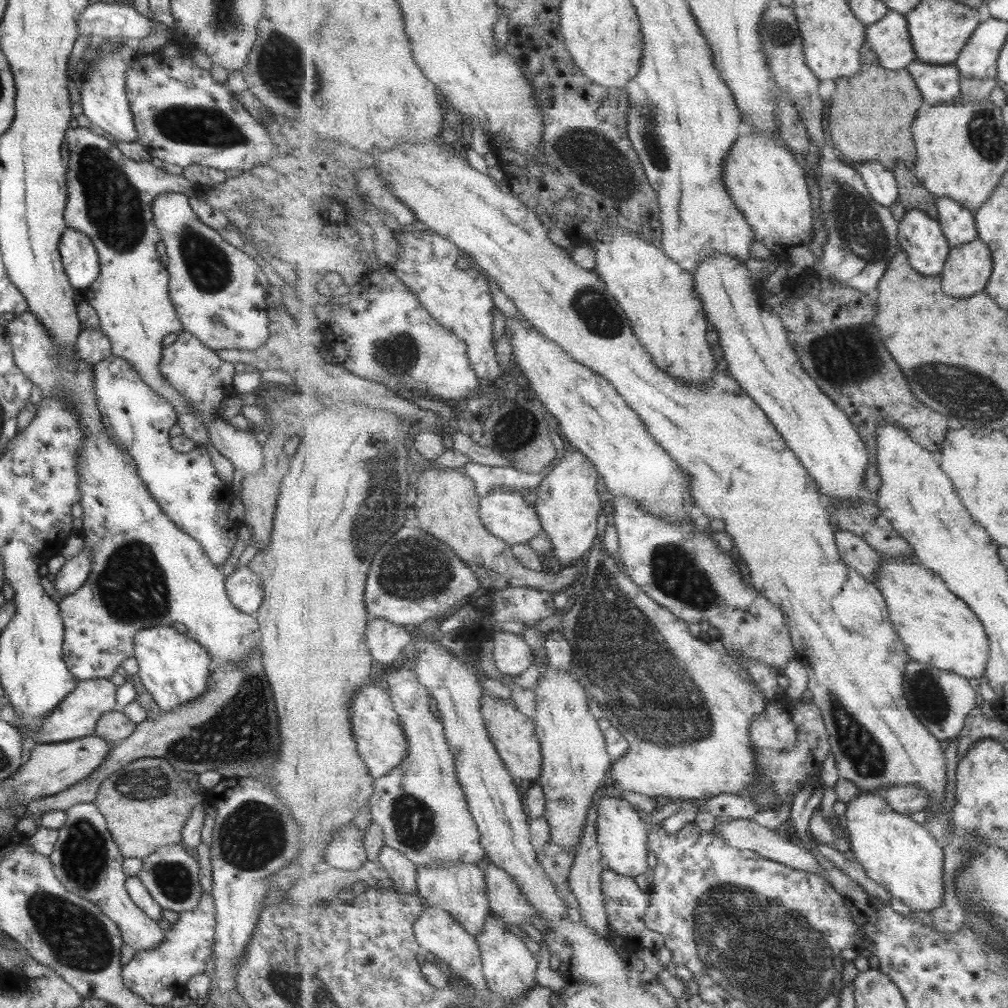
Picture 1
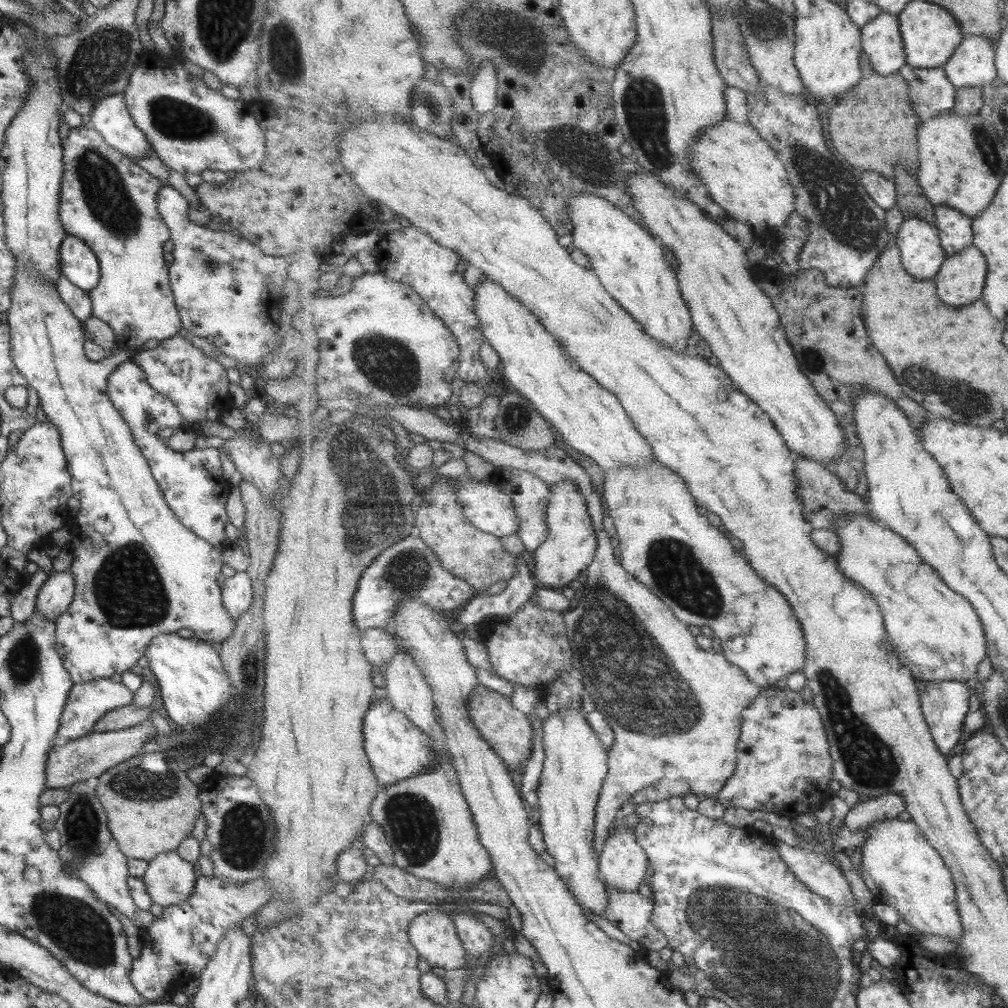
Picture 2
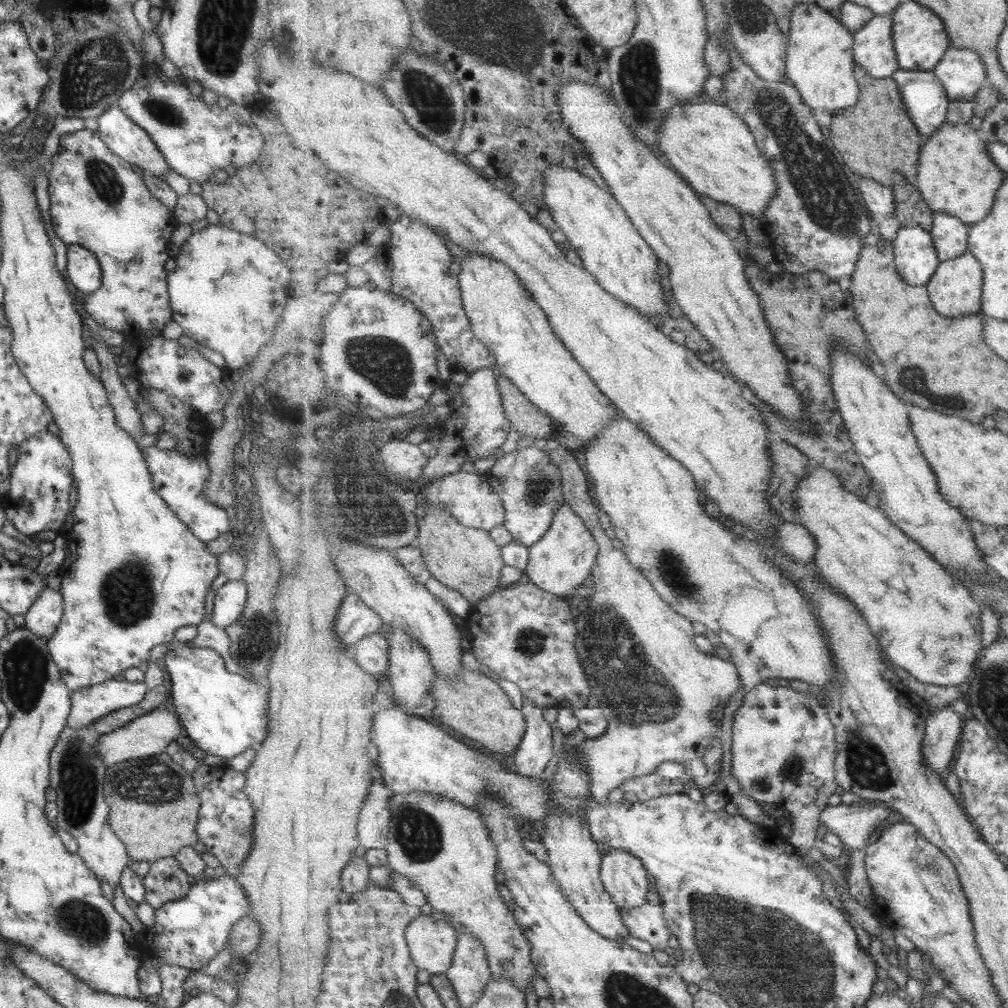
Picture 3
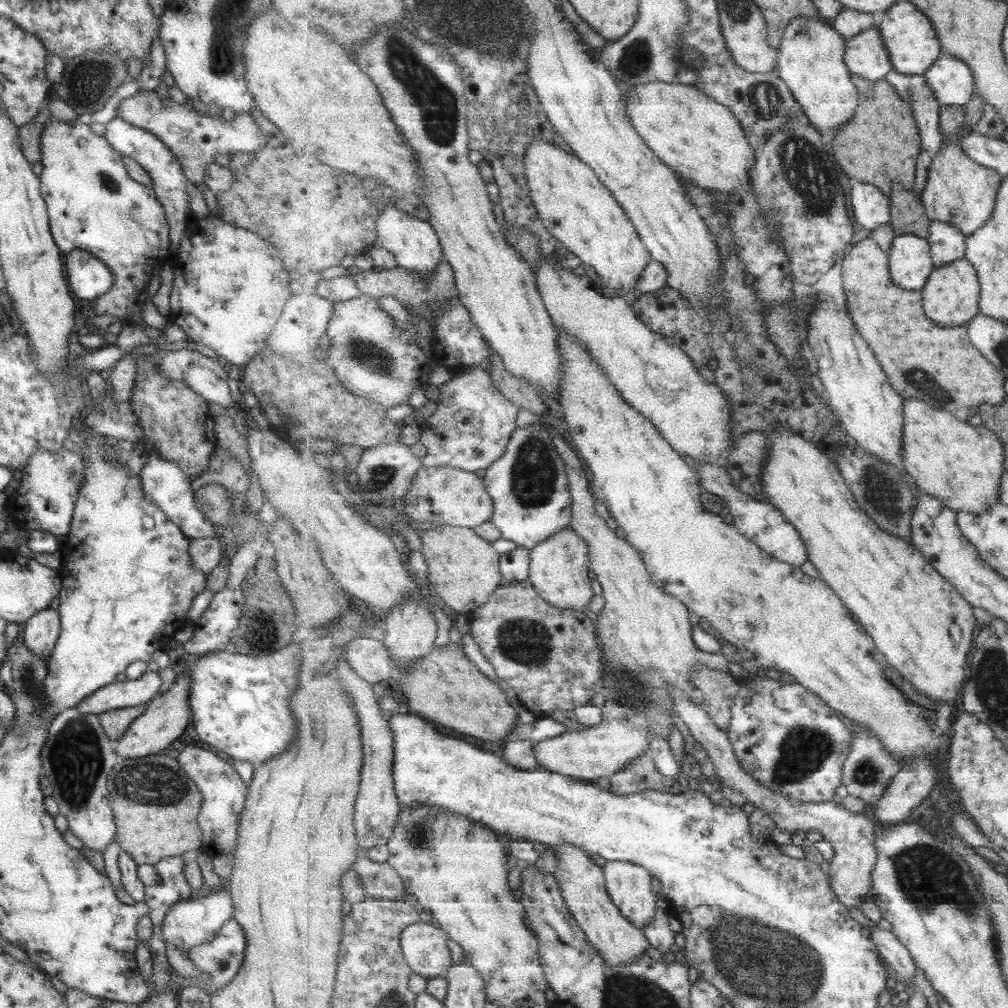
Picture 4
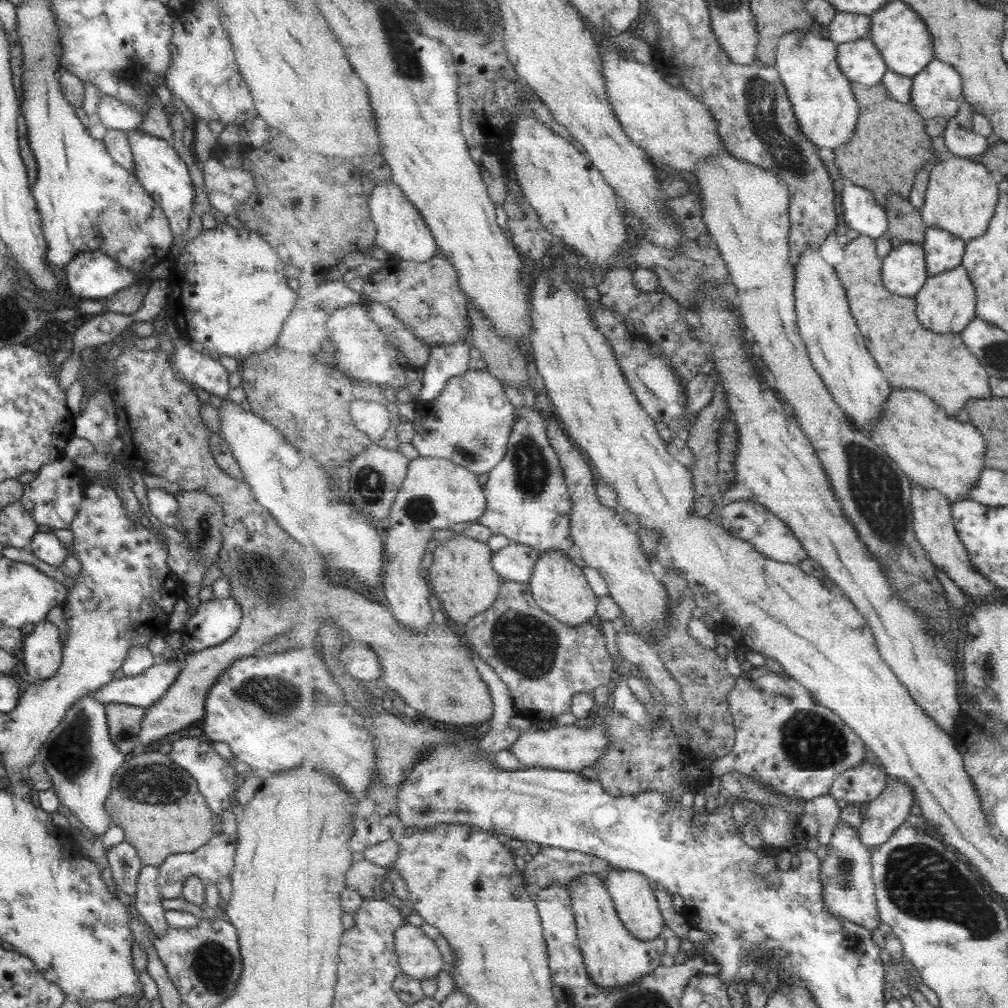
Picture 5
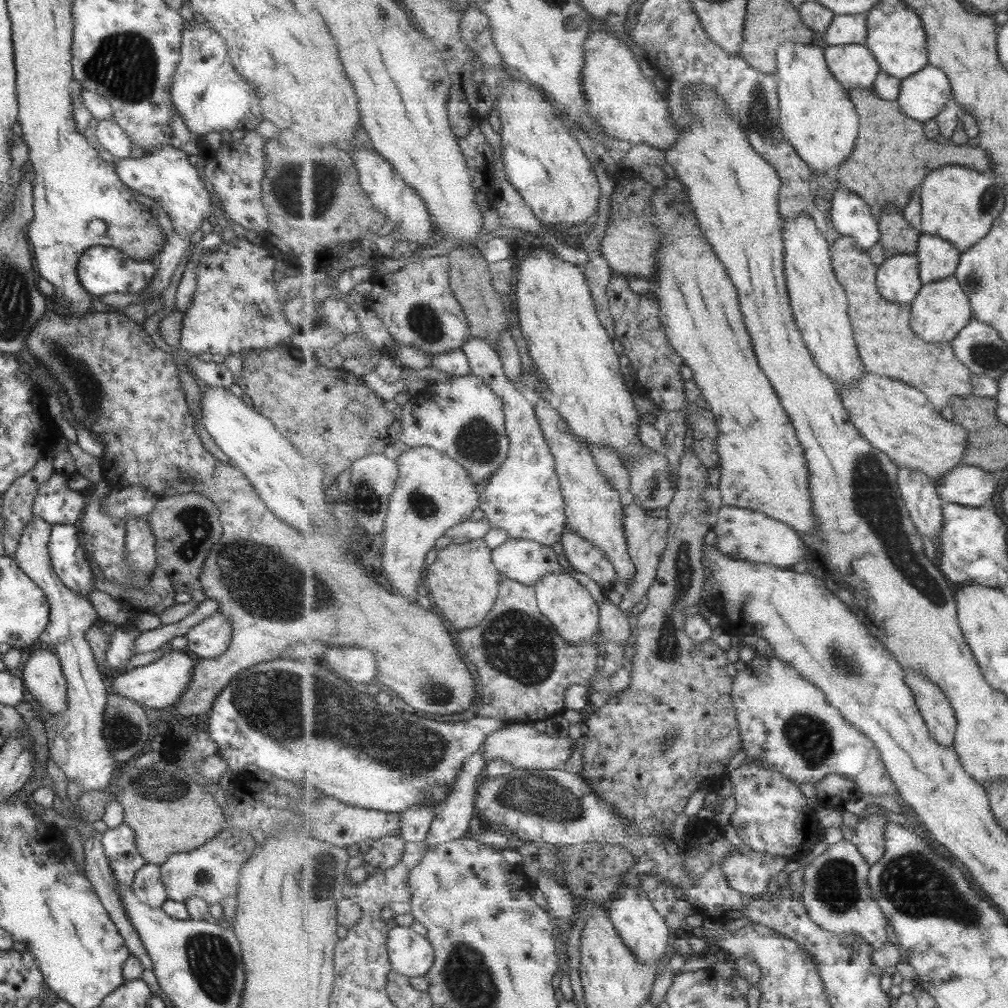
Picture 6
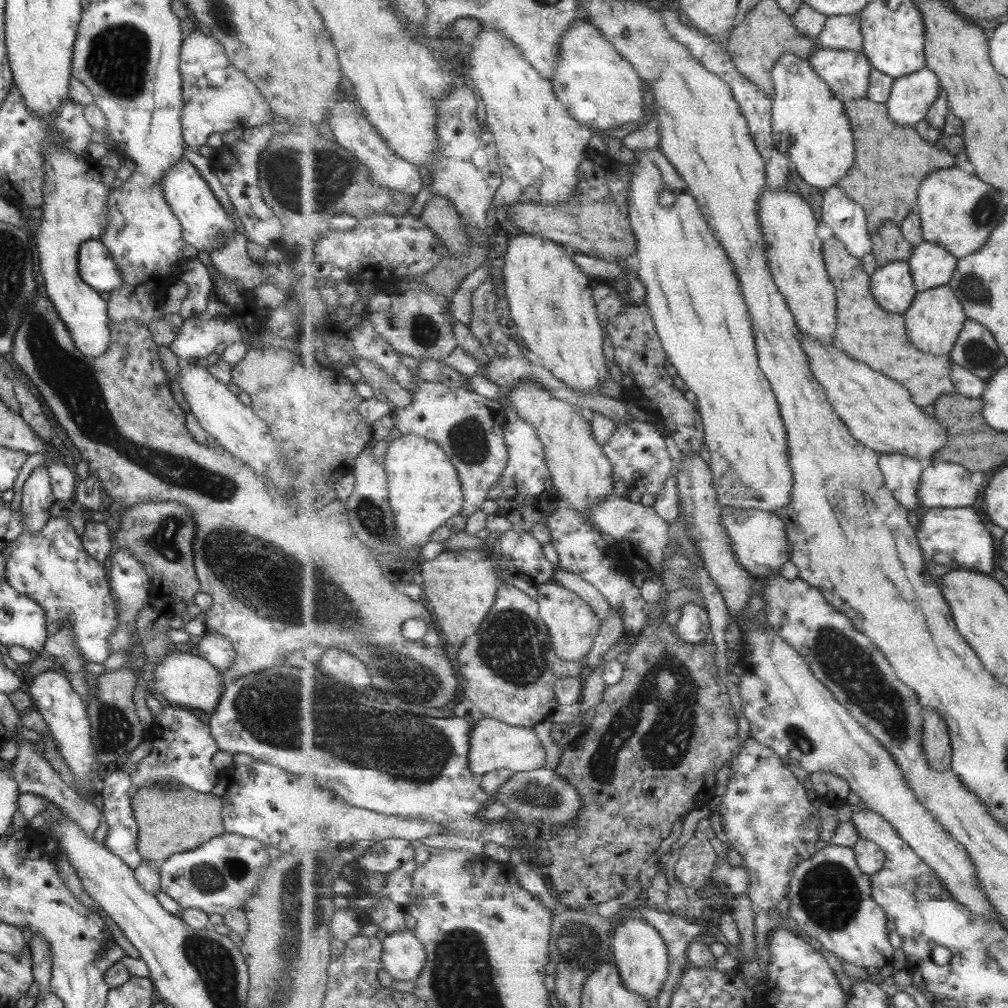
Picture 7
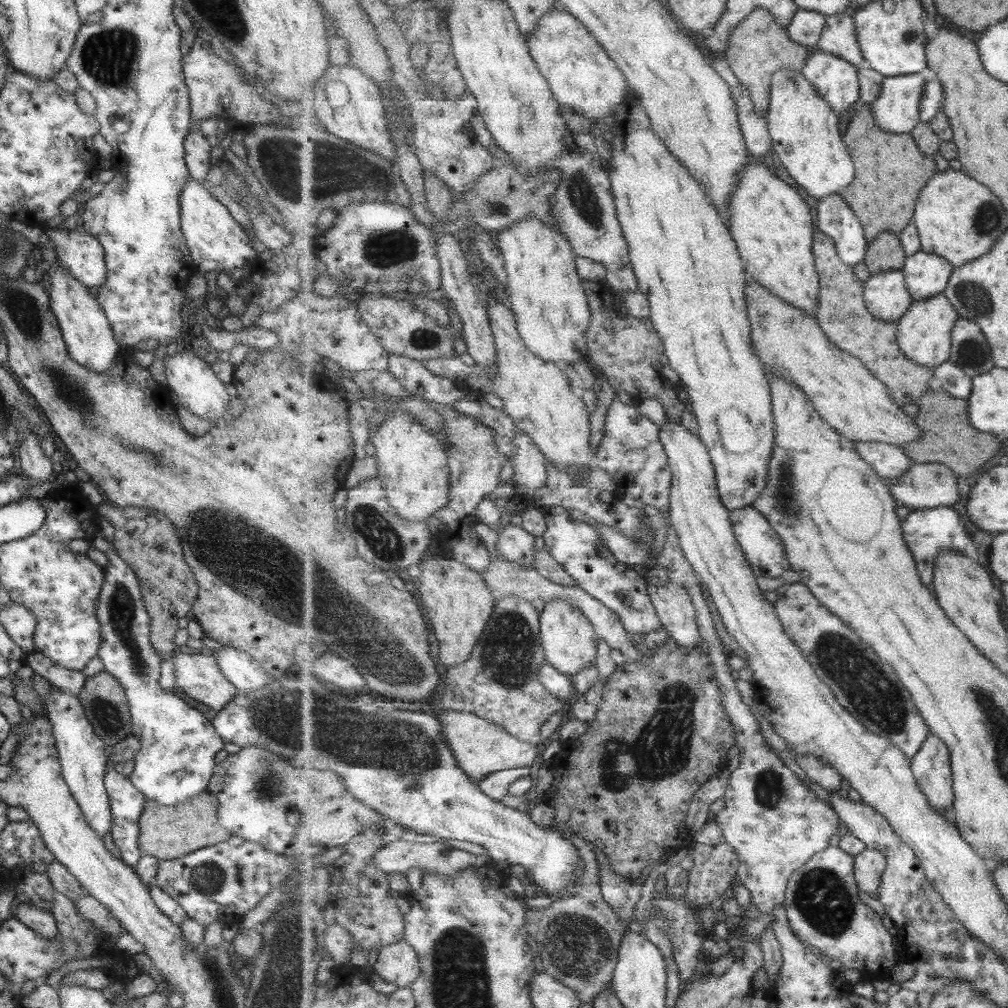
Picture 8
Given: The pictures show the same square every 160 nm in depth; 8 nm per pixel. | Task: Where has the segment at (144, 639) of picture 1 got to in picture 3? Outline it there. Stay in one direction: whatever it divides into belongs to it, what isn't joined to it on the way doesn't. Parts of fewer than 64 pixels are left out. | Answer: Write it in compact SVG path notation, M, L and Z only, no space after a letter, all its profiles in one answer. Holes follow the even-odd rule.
M171 642L172 649L165 651L164 664L171 680L173 712L175 712L183 732L195 742L205 754L213 754L228 759L237 756L254 744L265 740L268 716L268 688L263 678L252 676L247 679L239 674L228 672L223 659L209 647L189 647L186 643Z

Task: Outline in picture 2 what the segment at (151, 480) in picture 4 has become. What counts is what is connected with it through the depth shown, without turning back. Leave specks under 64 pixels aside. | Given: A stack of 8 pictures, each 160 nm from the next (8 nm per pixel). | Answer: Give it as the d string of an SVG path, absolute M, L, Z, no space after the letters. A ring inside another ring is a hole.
M129 358L119 363L107 376L106 382L110 403L129 427L131 438L148 462L152 477L159 485L170 511L195 536L211 546L225 548L227 542L224 528L228 518L224 502L231 485L221 477L219 449L201 451L193 448L187 452L175 453L158 438L157 430L181 428L184 420L167 397L155 392L145 382L145 374Z

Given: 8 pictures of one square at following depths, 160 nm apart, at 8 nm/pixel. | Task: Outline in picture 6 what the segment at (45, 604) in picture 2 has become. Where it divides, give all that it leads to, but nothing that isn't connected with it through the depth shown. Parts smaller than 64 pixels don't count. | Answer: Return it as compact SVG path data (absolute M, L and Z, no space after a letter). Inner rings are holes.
M37 648L20 667L24 690L44 708L55 715L66 709L66 680L58 658L49 650Z

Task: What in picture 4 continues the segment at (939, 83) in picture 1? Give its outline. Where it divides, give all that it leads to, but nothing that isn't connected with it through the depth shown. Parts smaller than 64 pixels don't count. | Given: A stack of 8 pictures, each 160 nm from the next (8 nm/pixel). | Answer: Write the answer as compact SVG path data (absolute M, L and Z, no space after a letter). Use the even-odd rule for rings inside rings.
M895 70L891 71L887 76L887 79L907 102L912 105L913 112L917 116L917 122L919 128L921 128L921 138L923 138L923 148L921 148L921 156L919 156L919 168L917 168L917 186L916 192L923 192L926 183L928 182L929 171L931 163L935 156L937 156L938 150L942 147L943 133L940 127L940 110L943 104L937 101L935 92L928 85L924 75L905 75Z

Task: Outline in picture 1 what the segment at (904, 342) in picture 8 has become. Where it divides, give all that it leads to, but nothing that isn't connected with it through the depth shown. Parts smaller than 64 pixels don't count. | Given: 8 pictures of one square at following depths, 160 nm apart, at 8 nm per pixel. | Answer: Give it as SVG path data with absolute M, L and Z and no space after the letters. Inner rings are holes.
M977 238L973 242L952 247L942 272L943 289L950 296L969 298L985 290L993 270L987 244Z

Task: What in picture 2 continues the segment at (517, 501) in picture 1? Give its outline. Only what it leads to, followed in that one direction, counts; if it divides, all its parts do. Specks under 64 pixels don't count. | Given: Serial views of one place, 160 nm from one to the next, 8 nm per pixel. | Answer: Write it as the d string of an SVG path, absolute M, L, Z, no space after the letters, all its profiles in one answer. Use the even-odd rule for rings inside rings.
M468 475L462 477L456 493L464 505L464 515L477 528L498 537L511 536L520 531L516 505L513 504L512 496L500 485L478 481Z

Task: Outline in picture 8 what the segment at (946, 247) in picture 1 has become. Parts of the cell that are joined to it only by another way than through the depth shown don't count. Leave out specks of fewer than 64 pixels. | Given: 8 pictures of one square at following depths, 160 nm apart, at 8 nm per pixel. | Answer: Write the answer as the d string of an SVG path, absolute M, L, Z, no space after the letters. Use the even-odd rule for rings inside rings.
M887 270L871 275L864 284L864 296L873 317L891 323L901 319L914 302L902 270Z

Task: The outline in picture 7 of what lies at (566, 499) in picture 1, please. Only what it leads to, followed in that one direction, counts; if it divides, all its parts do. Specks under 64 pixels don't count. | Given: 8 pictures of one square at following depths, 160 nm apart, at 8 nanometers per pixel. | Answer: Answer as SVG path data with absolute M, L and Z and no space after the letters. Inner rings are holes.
M549 581L538 585L537 591L539 592L537 599L540 604L540 615L544 617L549 627L557 656L563 660L575 662L583 660L592 651L596 642L599 628L601 628L600 616L587 600L583 600L581 595L565 588L563 584Z

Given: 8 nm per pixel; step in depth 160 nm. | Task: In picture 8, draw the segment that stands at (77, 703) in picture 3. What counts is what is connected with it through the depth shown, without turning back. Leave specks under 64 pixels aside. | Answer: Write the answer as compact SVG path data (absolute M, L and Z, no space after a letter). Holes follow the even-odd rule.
M205 650L197 654L175 652L171 661L174 686L207 708L219 712L236 695L236 688L222 675L211 653Z

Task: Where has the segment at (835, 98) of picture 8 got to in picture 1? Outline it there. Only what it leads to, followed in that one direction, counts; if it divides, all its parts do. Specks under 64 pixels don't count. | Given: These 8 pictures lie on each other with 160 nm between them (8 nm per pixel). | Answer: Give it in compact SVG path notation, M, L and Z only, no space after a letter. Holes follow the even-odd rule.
M889 10L879 23L867 26L866 36L866 42L876 52L879 63L889 70L906 69L917 60L908 17L904 13Z

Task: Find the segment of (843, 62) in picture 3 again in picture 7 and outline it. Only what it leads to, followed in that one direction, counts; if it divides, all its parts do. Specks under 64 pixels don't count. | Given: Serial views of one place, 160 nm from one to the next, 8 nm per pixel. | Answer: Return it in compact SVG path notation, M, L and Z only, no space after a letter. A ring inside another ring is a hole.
M786 52L775 63L772 72L776 85L776 96L772 110L773 136L781 151L785 152L796 172L811 186L823 188L823 191L843 180L855 164L855 138L853 138L852 120L849 118L845 102L837 98L827 80L823 80L809 58L797 56L795 52Z

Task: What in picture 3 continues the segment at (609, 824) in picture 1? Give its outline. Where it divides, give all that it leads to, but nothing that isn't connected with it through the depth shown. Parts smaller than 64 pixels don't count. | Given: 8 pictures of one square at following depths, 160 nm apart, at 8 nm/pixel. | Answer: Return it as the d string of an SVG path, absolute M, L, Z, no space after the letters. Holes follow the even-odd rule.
M623 849L608 850L602 860L601 878L620 908L637 908L647 903L652 885L641 858Z

